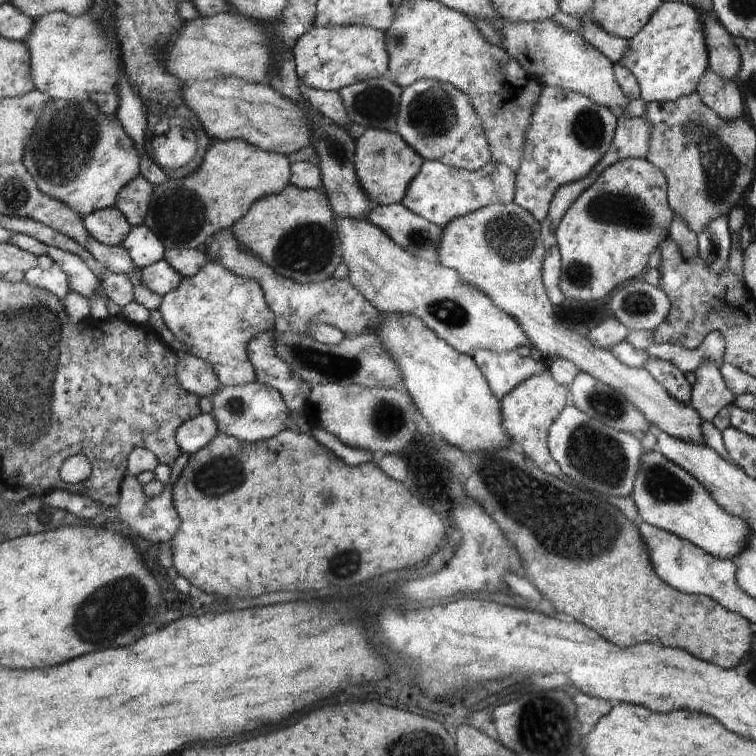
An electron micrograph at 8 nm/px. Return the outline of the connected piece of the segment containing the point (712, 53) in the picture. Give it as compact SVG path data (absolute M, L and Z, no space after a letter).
M697 9L701 13L701 24L704 25L704 36L707 38L709 53L709 70L718 72L728 80L734 79L741 70L741 53L737 48L733 36L726 26L712 14Z

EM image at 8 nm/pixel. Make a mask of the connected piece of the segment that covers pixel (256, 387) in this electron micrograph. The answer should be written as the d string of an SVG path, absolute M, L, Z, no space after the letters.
M257 380L245 385L226 385L213 394L212 418L219 433L237 437L243 443L258 443L273 439L286 429L286 420L291 412L284 397L277 389L269 388Z

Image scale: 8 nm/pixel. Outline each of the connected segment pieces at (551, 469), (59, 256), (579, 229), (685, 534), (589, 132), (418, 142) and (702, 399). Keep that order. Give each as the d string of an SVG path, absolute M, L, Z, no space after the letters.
M547 369L542 374L518 384L516 390L501 397L500 400L505 414L506 432L510 434L510 440L516 448L532 460L538 468L541 468L542 472L558 476L560 480L570 480L566 474L562 474L561 467L553 459L548 445L549 428L553 426L557 416L571 401L569 387L558 382Z
M48 247L50 256L56 263L60 264L60 268L64 268L64 272L70 276L72 280L72 292L78 292L86 298L94 298L96 292L102 288L101 279L90 268L90 265L79 254L62 250L61 248Z
M630 158L613 164L593 184L586 189L586 196L570 208L566 220L555 228L557 245L561 254L560 282L558 288L570 300L596 300L608 296L616 286L626 280L634 280L646 270L650 254L668 238L668 228L672 228L673 209L666 202L666 176L647 158Z
M657 449L645 452L640 471L637 473L636 487L630 497L640 512L640 521L689 540L692 544L698 545L698 548L705 549L706 552L719 559L734 559L745 550L745 546L749 542L749 534L752 531L749 524L726 512L726 509L717 503L709 489L697 477L686 472L686 469L682 468L681 465L674 464Z
M544 85L541 98L534 107L530 126L524 134L521 168L516 170L516 198L512 202L533 213L539 222L547 219L550 203L558 188L584 179L592 172L592 168L600 162L600 158L609 151L616 128L617 116L610 112L609 108L604 108L580 92L566 92L566 88Z
M418 80L401 91L396 133L425 161L434 160L454 168L480 171L492 160L492 148L485 134L485 126L469 94L445 83Z
M705 361L693 372L696 382L691 385L691 406L697 409L705 422L713 422L715 413L735 399L735 394L725 388L721 365Z

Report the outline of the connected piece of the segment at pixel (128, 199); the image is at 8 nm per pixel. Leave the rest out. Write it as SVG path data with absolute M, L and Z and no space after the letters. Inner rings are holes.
M141 174L121 192L121 198L116 207L126 213L130 224L133 224L134 227L143 225L146 216L149 215L150 204L153 203L156 191L157 187L150 182L149 177Z

